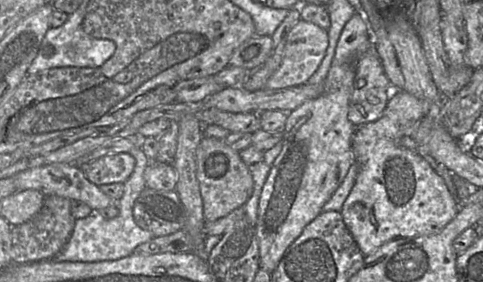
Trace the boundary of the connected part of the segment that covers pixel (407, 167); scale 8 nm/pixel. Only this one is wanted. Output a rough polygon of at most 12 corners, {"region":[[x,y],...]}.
{"region":[[394,88],[355,129],[340,212],[365,257],[460,209],[413,138],[427,101]]}

